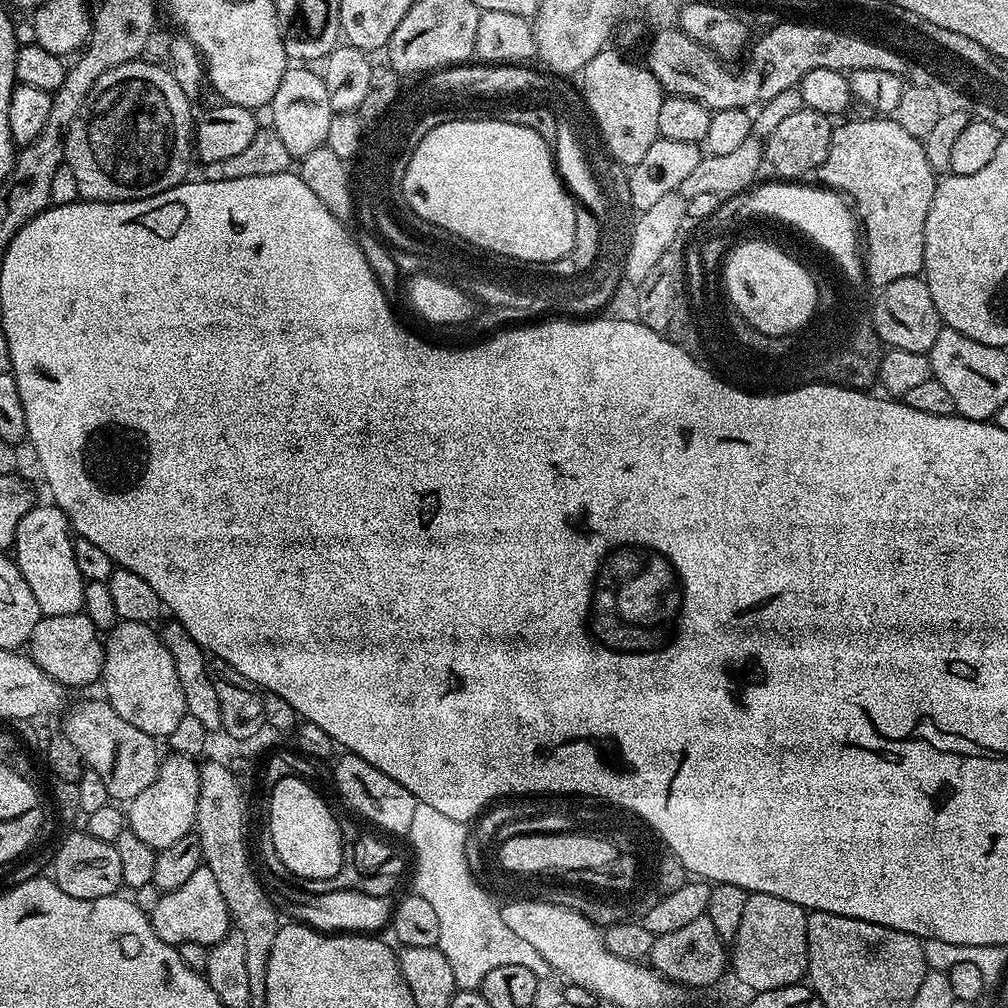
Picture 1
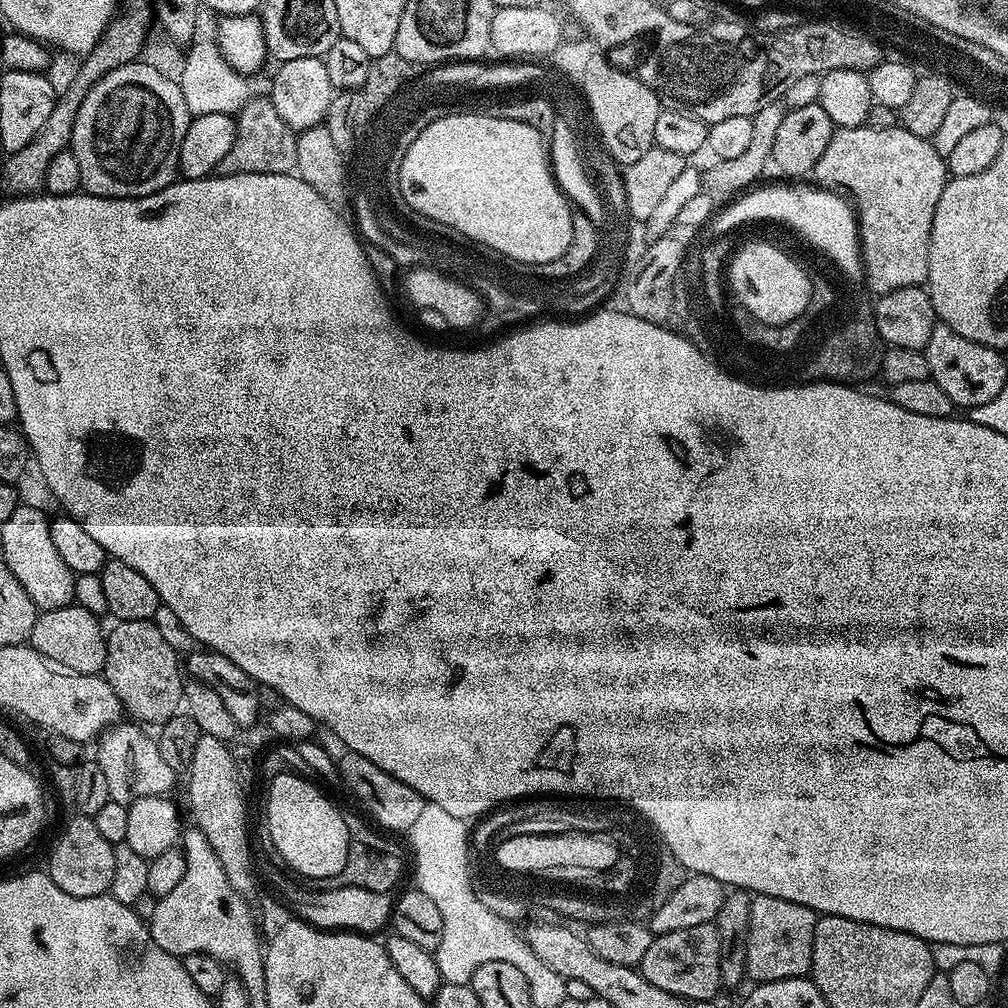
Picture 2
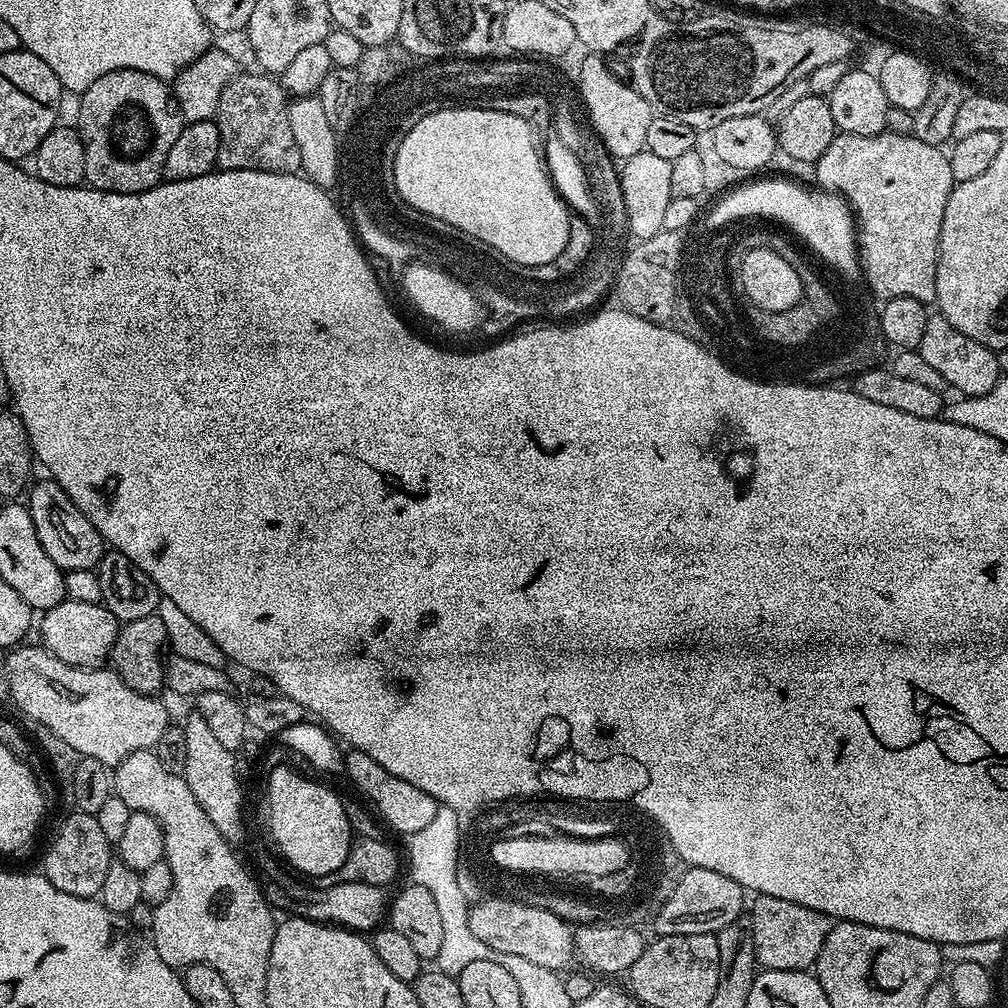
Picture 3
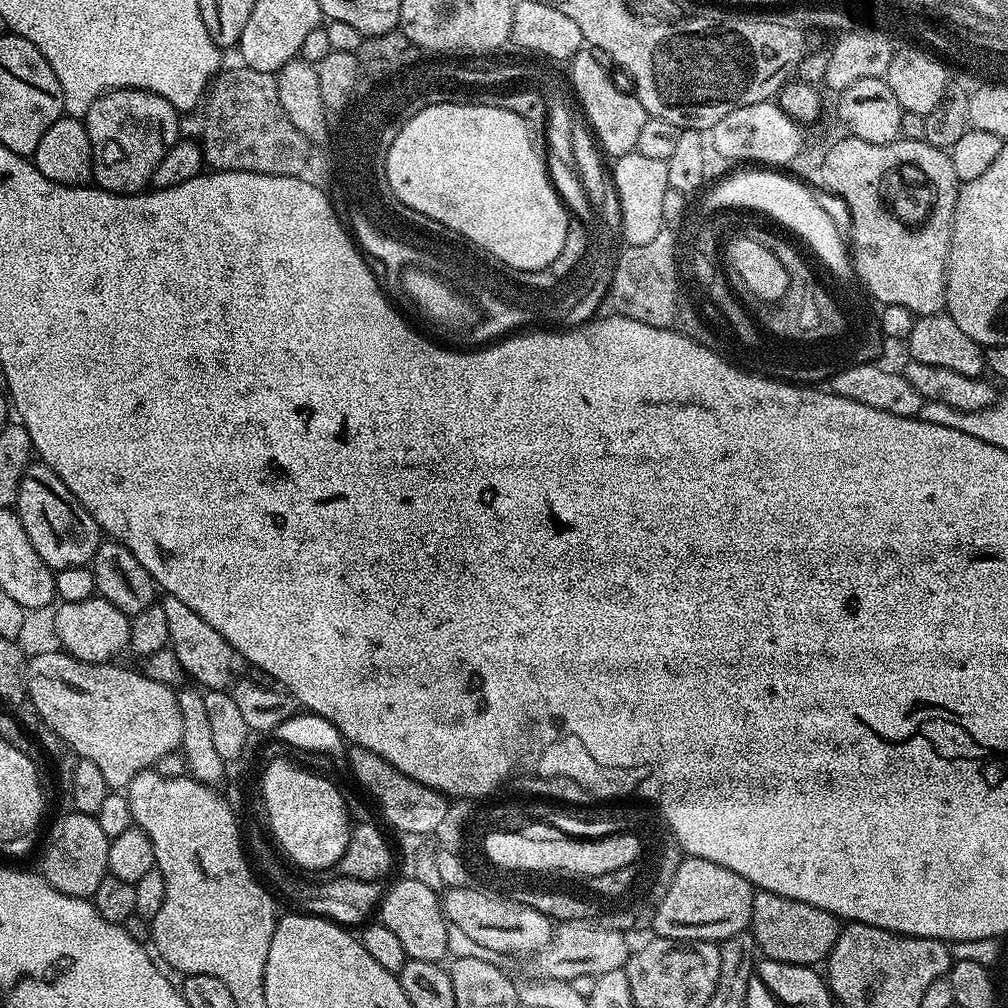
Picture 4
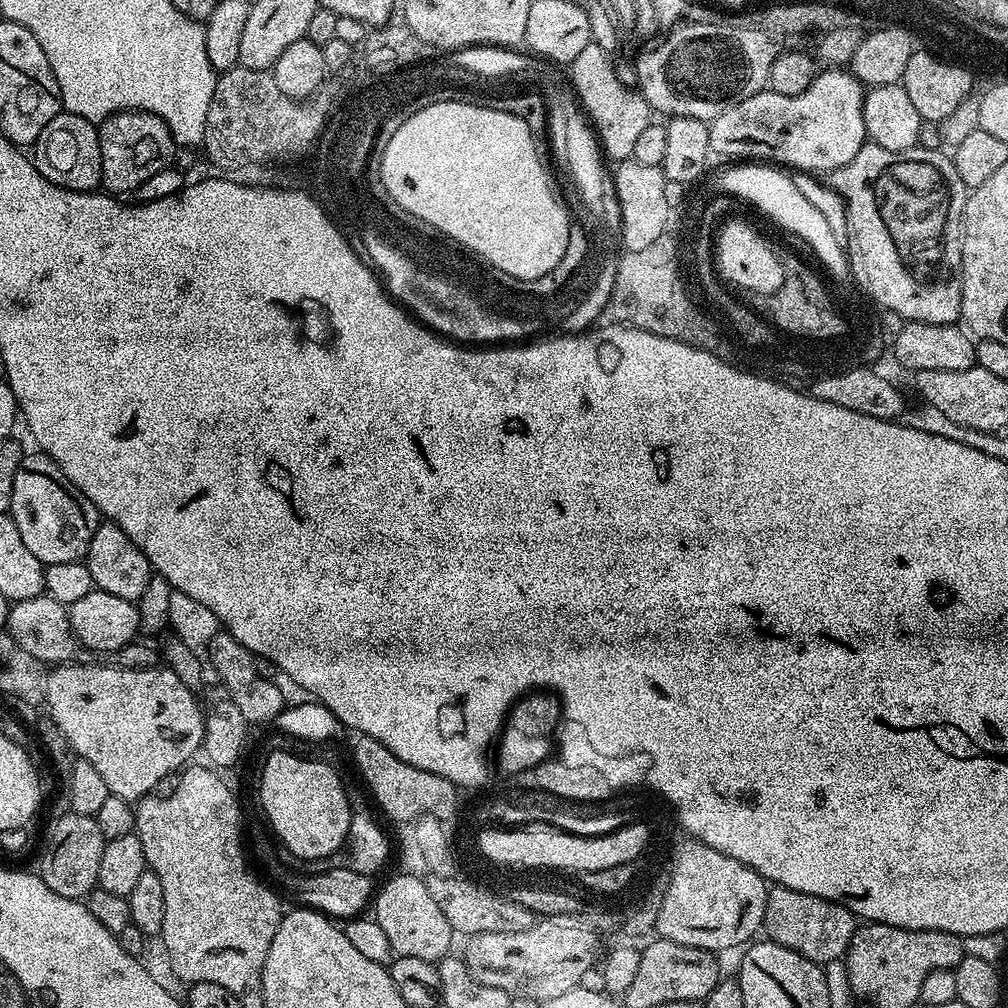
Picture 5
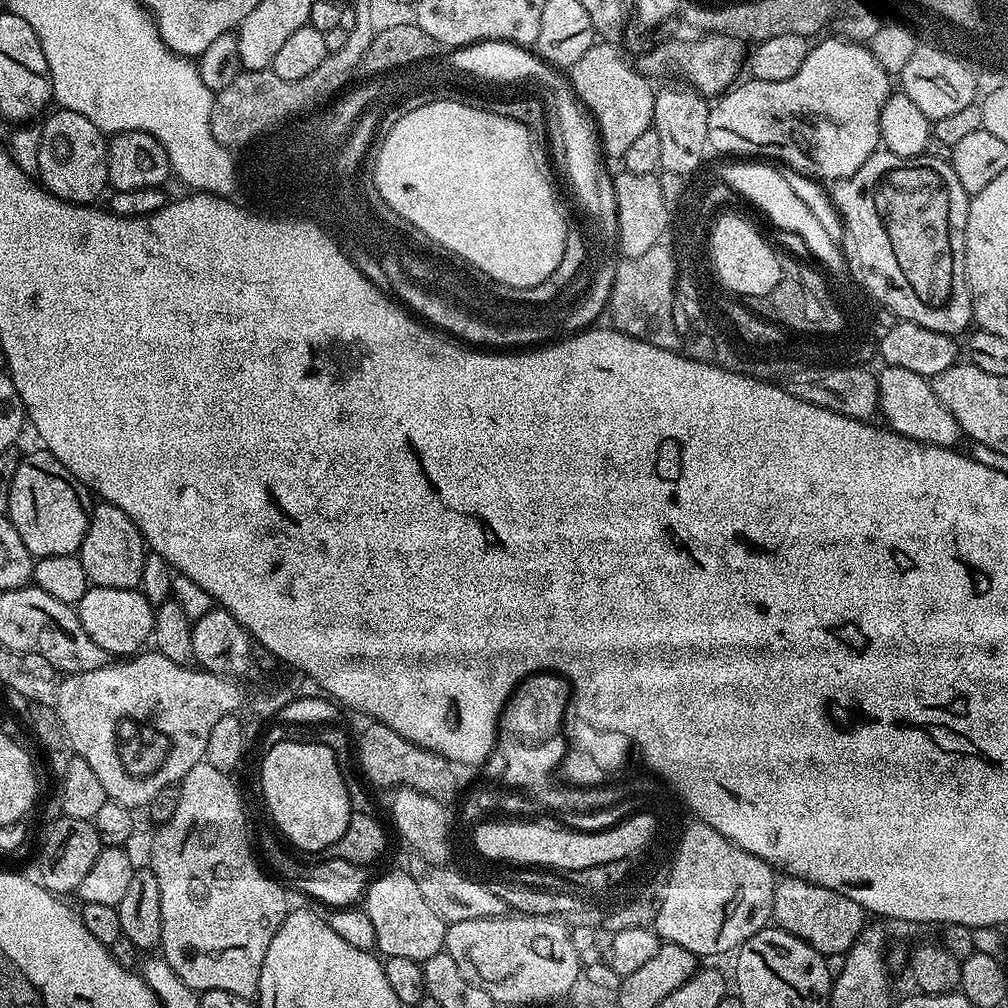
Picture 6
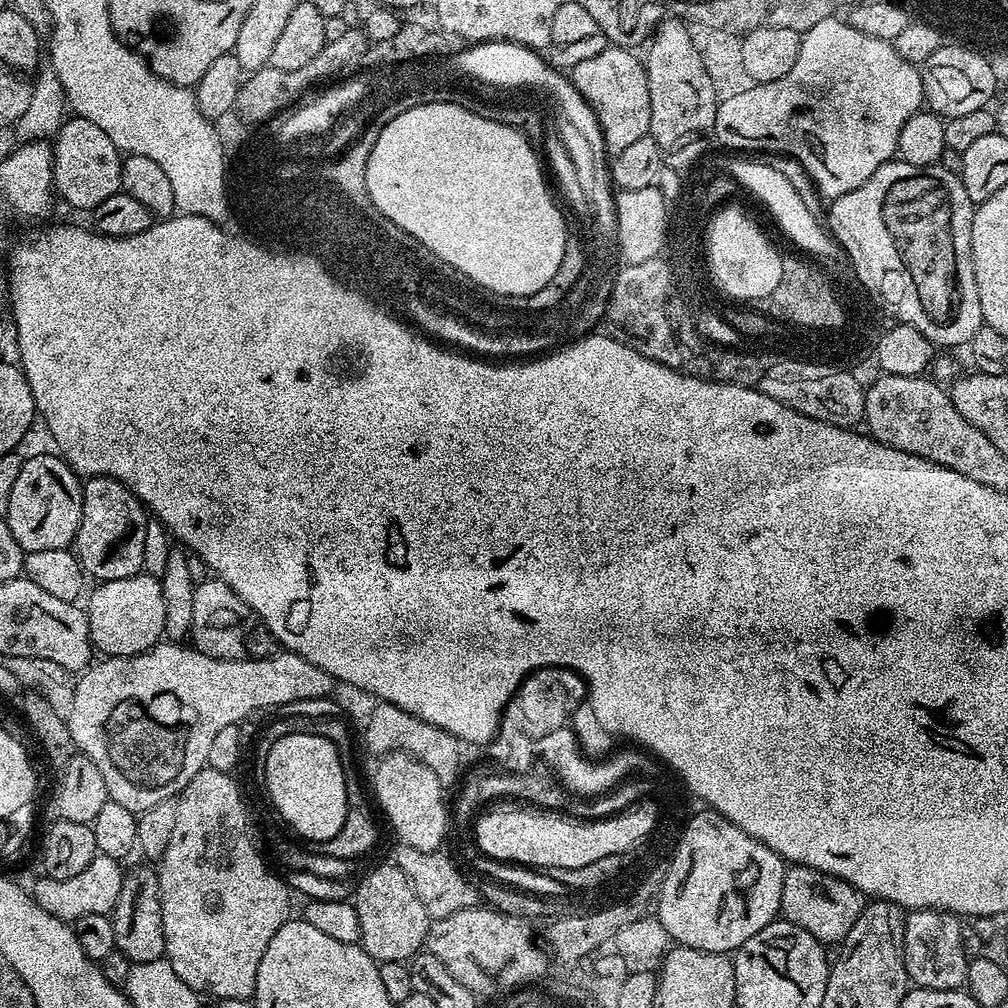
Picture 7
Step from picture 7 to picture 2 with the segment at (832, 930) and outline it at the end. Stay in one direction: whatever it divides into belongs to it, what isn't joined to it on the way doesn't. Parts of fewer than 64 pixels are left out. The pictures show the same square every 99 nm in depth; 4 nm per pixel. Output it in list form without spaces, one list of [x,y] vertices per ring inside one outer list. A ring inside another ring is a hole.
[[[753,895],[749,937],[746,938],[747,979],[763,982],[807,977],[812,971],[811,960],[817,919],[817,913],[798,902],[786,902],[786,898]]]

